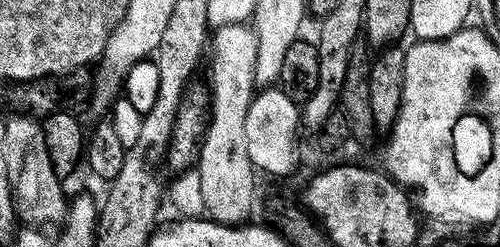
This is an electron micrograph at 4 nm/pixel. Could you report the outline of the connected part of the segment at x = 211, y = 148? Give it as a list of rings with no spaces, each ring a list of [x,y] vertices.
[[[247,23],[223,24],[211,33],[210,56],[211,52],[207,88],[210,93],[210,115],[206,120],[198,161],[202,202],[205,213],[217,224],[240,226],[249,219],[247,216],[252,212],[252,199],[256,196],[257,173],[246,146],[246,114],[254,97],[254,66],[258,58],[255,27]]]

